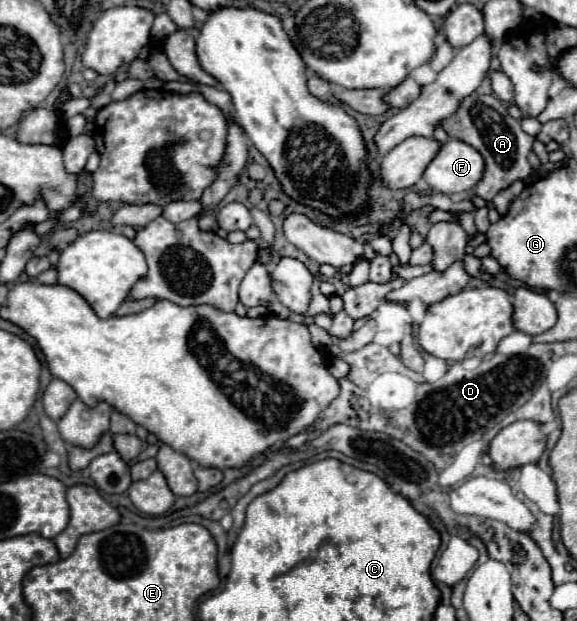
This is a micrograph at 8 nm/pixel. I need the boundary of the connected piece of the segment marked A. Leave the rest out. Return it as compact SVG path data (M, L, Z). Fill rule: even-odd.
M472 94L466 100L462 100L458 112L446 120L442 120L440 124L448 134L460 138L462 142L474 146L486 160L486 172L484 178L474 186L474 196L492 202L492 198L500 192L506 190L512 182L516 180L524 180L536 172L544 172L544 168L534 170L528 164L528 154L532 150L532 142L534 138L526 132L522 132L520 122L514 120L504 102L496 96L486 96L486 94Z

